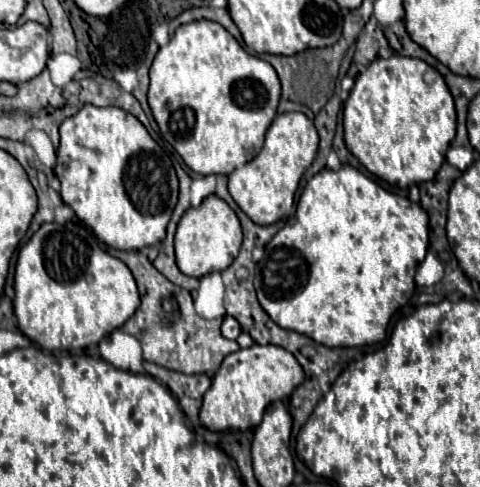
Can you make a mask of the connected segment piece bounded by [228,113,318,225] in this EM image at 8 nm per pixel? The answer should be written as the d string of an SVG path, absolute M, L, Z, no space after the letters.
M282 113L266 131L266 141L256 159L228 175L228 191L238 207L260 225L272 225L290 213L300 177L312 165L318 151L318 133L304 113Z

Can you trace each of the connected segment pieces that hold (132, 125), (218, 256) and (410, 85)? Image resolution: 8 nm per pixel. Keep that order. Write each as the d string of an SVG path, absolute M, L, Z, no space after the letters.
M86 103L76 115L64 119L60 125L60 145L54 173L60 181L60 197L70 205L80 221L84 221L94 235L112 249L142 249L156 245L166 235L172 209L178 201L178 177L168 155L156 145L146 127L124 109L94 107Z
M210 195L202 201L200 207L188 209L176 229L176 263L184 275L192 275L196 279L212 273L224 271L232 265L242 245L242 227L236 213L216 195Z
M392 55L388 59L374 59L364 73L356 77L356 85L344 103L344 141L348 151L376 177L390 185L408 187L414 183L432 181L444 163L446 149L456 135L454 99L442 79L430 65L420 59Z

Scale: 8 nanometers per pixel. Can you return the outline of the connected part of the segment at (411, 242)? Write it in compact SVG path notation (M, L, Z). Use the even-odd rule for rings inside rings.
M342 165L342 169L332 171L332 169L322 169L320 173L316 173L308 185L304 187L298 205L296 205L296 219L294 223L288 223L280 235L276 233L272 237L272 241L264 247L264 259L258 263L256 267L256 293L258 293L258 301L262 305L262 309L270 315L270 319L290 331L302 333L306 337L310 337L312 341L326 345L326 347L362 347L362 345L372 345L378 343L386 337L386 327L390 317L394 315L394 311L402 305L408 303L408 299L412 297L416 283L414 283L414 273L418 269L418 265L424 261L426 253L429 250L429 218L428 213L418 205L412 203L406 197L388 193L386 189L382 189L374 179L366 177L364 173L360 173L358 169L350 167L350 165Z

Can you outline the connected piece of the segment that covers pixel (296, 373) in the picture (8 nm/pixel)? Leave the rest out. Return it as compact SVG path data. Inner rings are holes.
M252 345L226 355L216 371L200 409L200 425L210 431L248 431L260 425L262 413L272 401L286 401L304 381L304 371L296 357L278 345Z

